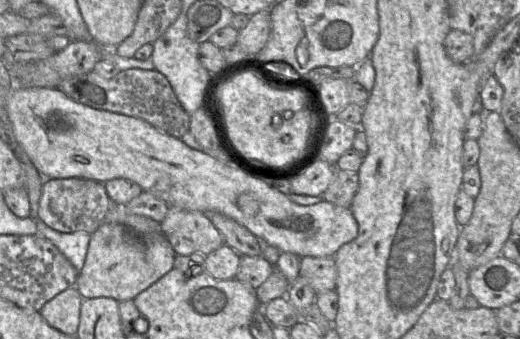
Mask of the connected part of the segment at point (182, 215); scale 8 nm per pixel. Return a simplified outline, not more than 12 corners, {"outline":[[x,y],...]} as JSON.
{"outline":[[169,207],[161,232],[176,255],[224,239],[203,212]]}

